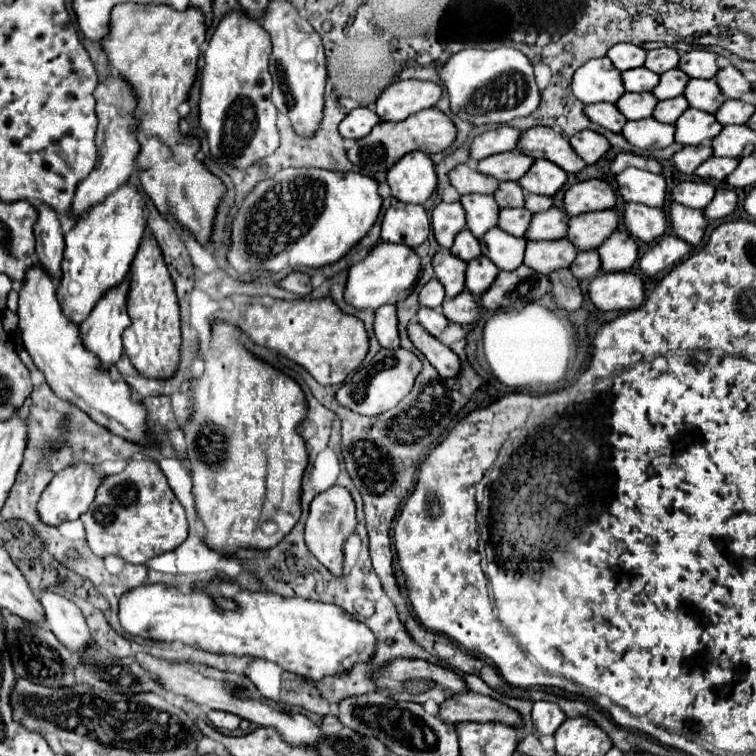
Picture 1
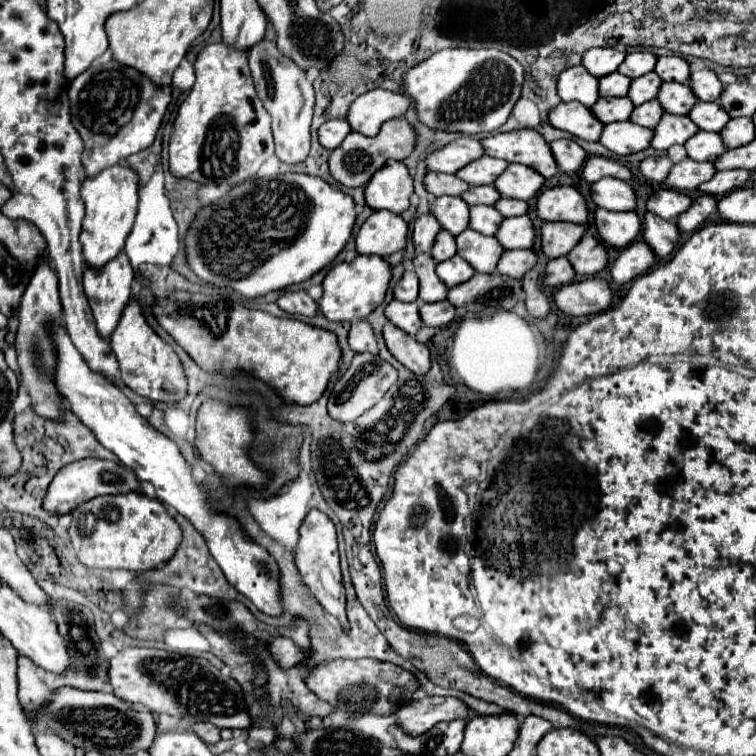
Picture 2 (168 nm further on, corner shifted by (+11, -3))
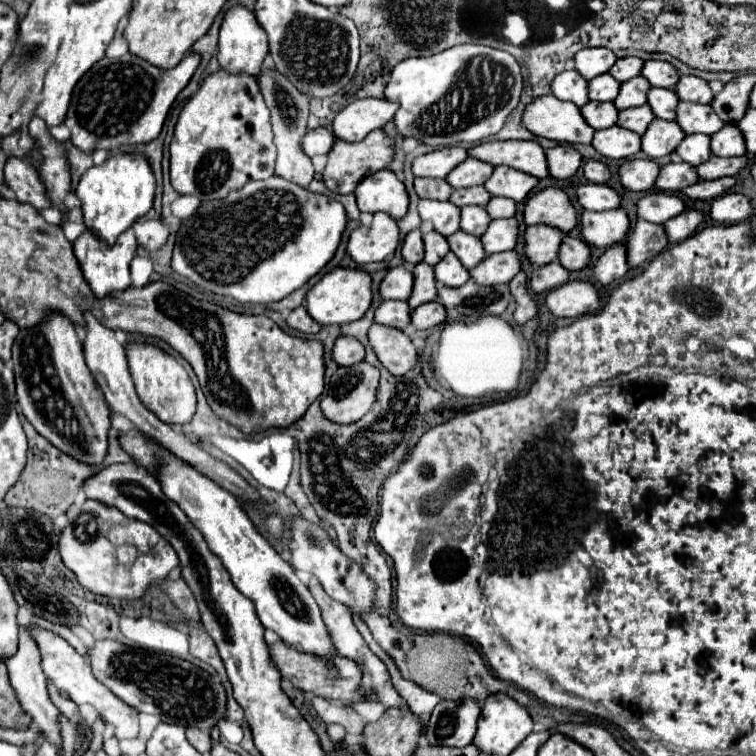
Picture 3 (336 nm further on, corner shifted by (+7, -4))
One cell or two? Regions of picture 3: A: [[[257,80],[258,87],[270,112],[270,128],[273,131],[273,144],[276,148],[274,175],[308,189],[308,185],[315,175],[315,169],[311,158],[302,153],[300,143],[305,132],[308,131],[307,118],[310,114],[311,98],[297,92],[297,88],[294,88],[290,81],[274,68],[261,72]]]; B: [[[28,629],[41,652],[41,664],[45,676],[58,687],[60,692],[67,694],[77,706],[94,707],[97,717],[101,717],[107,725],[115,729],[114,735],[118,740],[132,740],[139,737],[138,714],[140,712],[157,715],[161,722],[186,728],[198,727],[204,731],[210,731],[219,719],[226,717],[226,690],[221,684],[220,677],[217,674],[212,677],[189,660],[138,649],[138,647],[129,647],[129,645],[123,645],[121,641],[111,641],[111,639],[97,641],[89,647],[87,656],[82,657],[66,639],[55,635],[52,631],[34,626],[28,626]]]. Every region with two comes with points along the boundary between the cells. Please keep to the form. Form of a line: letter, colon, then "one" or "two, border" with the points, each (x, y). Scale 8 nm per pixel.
A: one
B: two, border (84, 657), (92, 674), (100, 682), (126, 704), (132, 705), (140, 711)

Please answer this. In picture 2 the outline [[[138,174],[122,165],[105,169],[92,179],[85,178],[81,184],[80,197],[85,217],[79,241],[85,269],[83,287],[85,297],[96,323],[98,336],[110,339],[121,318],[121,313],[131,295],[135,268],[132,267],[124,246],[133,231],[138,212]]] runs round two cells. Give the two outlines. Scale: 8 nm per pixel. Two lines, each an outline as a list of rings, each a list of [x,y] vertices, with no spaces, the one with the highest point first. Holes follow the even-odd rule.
[[[122,165],[105,169],[92,179],[87,177],[83,180],[80,197],[85,208],[85,217],[79,241],[86,268],[100,271],[124,251],[137,217],[139,182],[134,169],[124,168]]]
[[[125,251],[114,260],[110,260],[108,265],[101,268],[100,271],[92,271],[86,268],[83,271],[83,287],[85,297],[88,299],[89,307],[93,314],[94,323],[96,323],[98,336],[102,339],[110,339],[121,318],[121,313],[127,305],[131,295],[131,285],[134,283],[135,268],[132,267]]]

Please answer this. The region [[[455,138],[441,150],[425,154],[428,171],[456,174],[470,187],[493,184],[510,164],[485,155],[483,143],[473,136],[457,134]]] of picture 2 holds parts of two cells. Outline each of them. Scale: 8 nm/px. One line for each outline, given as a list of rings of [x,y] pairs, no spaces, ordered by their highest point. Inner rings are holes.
[[[457,134],[455,138],[457,140],[449,142],[441,150],[425,154],[428,171],[456,174],[462,167],[485,155],[481,140],[462,134]]]
[[[483,155],[481,158],[470,162],[456,172],[458,178],[464,180],[470,186],[493,184],[493,181],[503,174],[509,166],[509,162],[500,158],[492,158]]]

